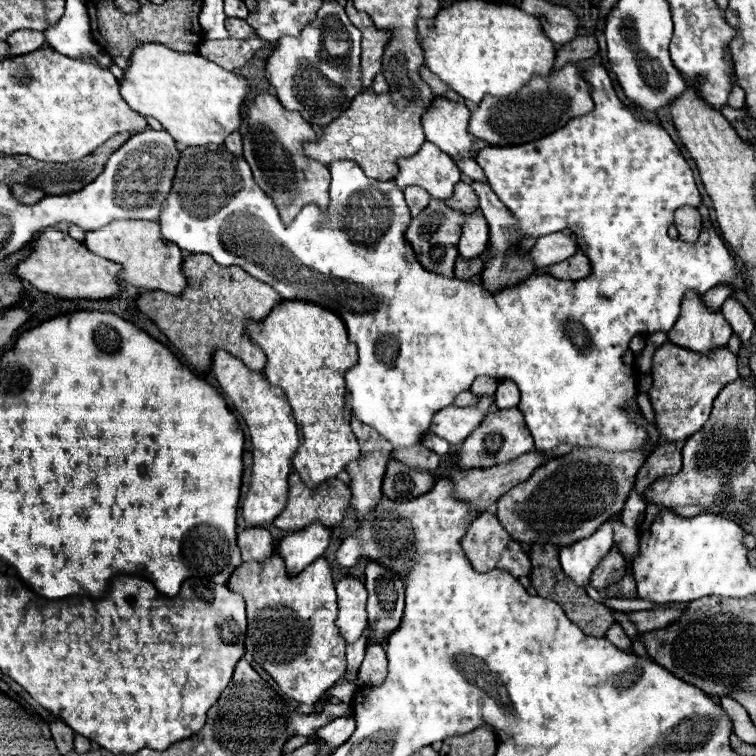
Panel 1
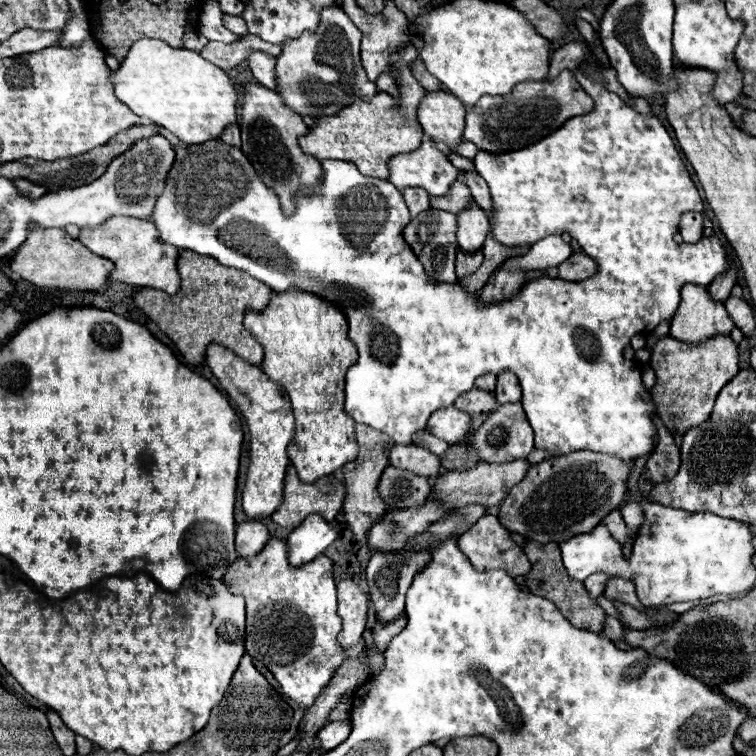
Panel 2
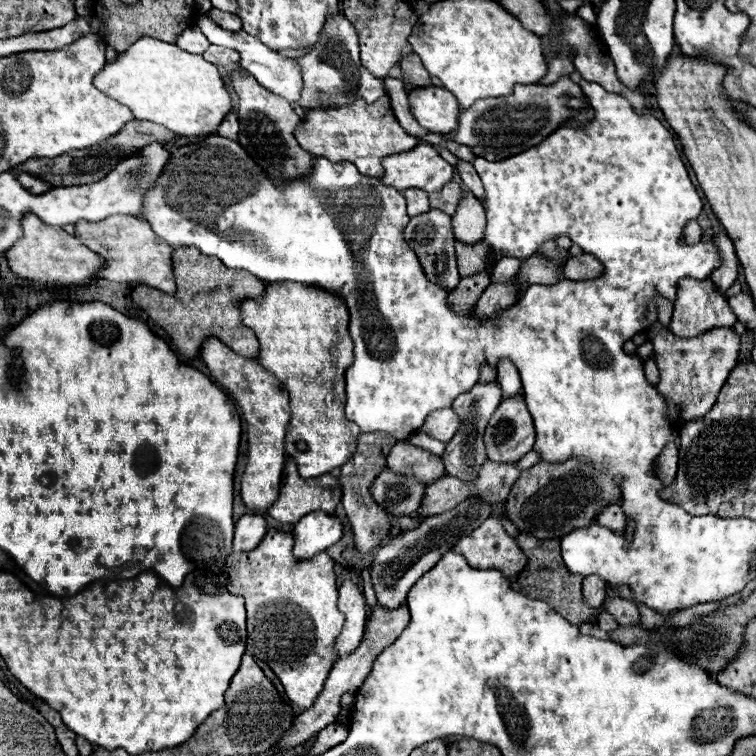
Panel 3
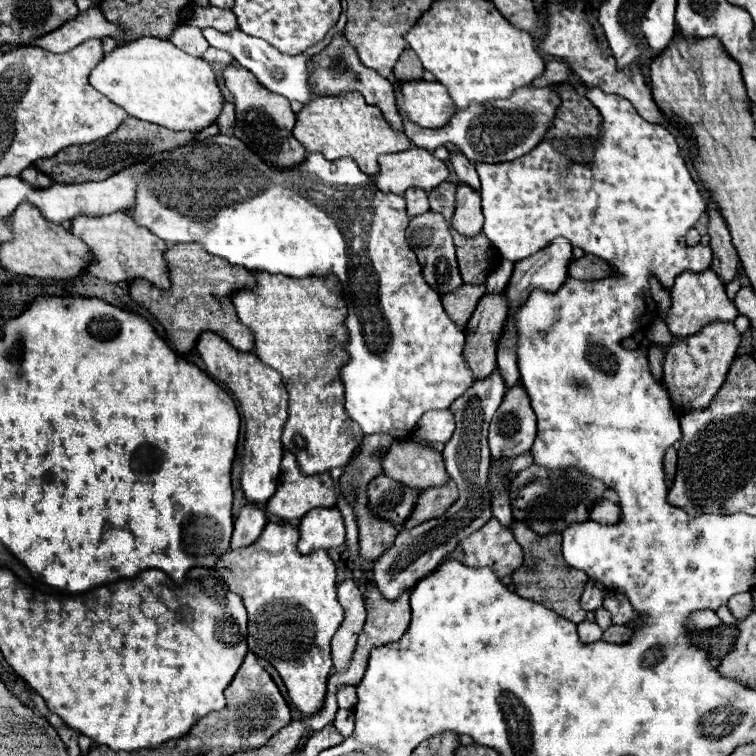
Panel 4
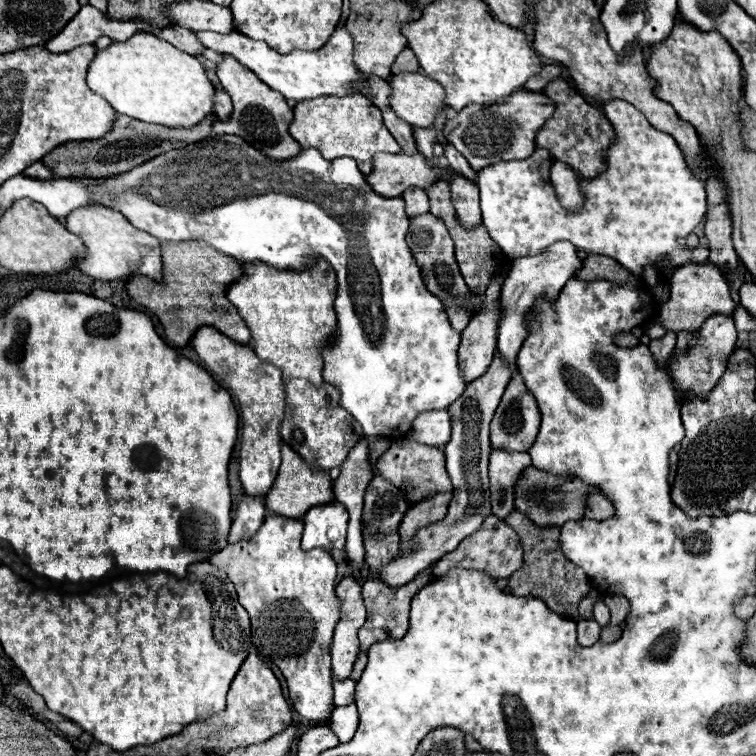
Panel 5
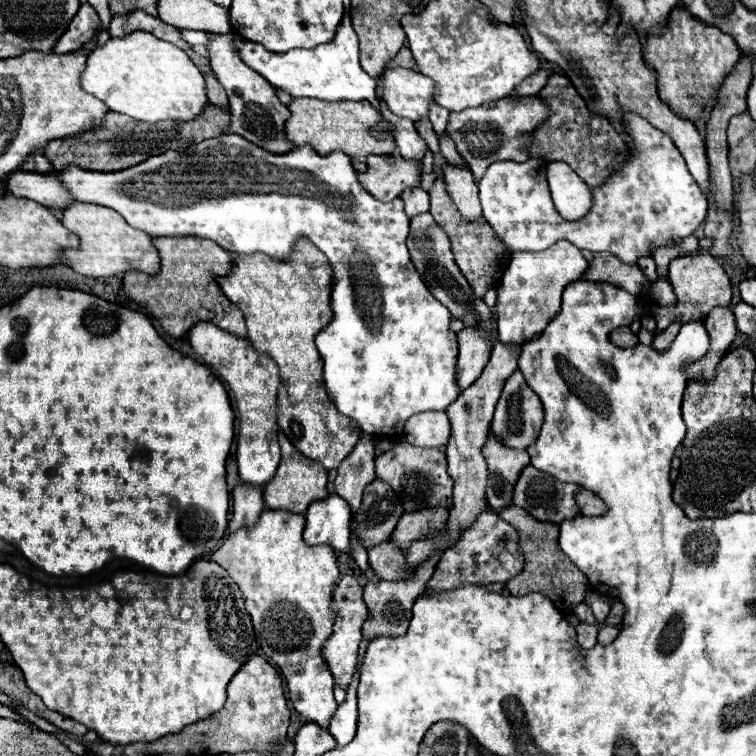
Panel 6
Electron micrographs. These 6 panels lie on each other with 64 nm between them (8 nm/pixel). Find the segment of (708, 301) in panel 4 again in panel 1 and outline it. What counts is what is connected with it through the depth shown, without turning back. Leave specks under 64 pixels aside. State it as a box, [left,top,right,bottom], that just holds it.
[668,292,732,354]

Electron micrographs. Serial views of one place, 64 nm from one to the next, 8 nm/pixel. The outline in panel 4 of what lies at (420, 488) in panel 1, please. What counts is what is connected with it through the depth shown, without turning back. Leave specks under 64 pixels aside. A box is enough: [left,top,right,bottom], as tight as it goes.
[368,474,418,524]

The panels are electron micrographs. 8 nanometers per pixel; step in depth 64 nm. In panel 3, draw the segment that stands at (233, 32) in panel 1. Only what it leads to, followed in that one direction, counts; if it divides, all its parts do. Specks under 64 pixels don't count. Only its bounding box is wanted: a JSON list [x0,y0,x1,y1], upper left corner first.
[208,8,242,32]

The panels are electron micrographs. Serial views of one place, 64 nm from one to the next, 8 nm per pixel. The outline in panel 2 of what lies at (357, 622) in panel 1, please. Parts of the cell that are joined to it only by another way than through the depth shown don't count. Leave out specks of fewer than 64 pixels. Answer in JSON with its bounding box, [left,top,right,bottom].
[338,580,368,650]

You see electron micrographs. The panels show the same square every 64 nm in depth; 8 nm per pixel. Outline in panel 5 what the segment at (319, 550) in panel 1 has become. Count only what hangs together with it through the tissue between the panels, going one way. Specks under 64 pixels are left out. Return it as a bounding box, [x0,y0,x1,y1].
[302,502,348,550]

